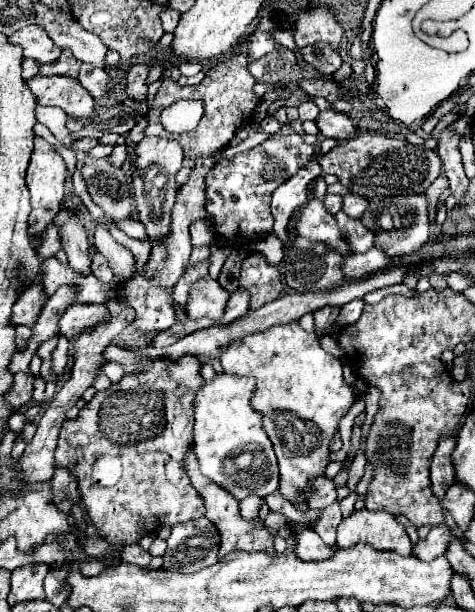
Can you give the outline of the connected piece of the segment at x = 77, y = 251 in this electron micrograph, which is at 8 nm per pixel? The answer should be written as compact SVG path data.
M61 211L55 219L57 225L63 225L61 229L61 245L67 253L69 265L77 273L91 273L91 259L89 259L89 239L81 223L77 223L67 211Z

